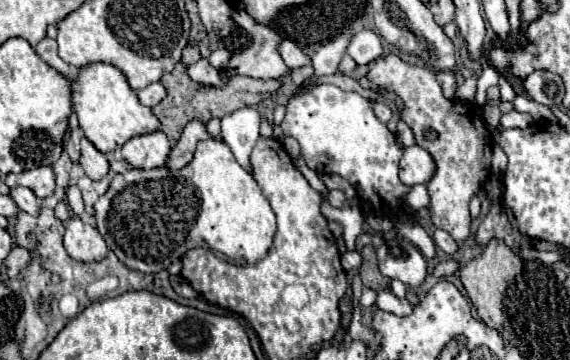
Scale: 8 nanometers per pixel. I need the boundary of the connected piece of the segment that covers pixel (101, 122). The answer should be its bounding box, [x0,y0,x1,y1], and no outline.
[70,64,160,152]

